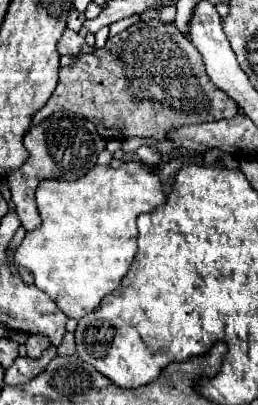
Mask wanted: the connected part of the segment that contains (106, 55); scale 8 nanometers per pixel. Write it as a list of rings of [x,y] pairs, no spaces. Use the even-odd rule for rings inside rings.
[[[158,18],[130,26],[114,38],[108,38],[104,48],[90,54],[82,54],[80,48],[82,38],[66,28],[58,40],[58,52],[72,56],[74,64],[60,70],[54,94],[46,106],[36,112],[32,122],[40,124],[54,112],[66,110],[90,120],[106,140],[132,136],[166,140],[172,128],[224,120],[238,114],[236,102],[208,80],[200,52],[192,48],[192,42],[178,28]]]

